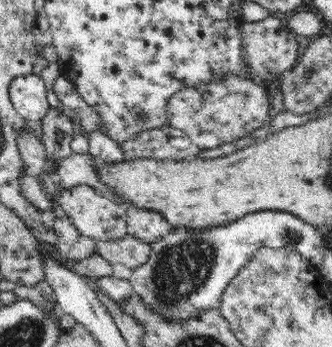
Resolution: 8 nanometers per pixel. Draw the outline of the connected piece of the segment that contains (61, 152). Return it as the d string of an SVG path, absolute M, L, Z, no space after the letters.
M50 106L45 117L43 117L43 143L46 153L46 169L44 173L51 173L51 160L63 159L73 154L71 150L71 141L76 134L74 130L73 121L62 113L62 110Z

